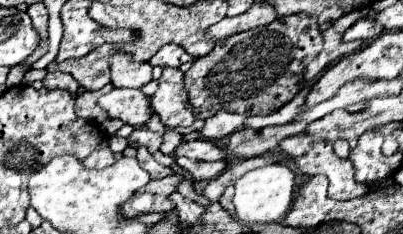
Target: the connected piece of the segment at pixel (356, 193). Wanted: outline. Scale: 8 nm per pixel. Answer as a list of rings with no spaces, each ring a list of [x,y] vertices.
[[[331,143],[327,149],[311,149],[309,169],[301,171],[303,175],[327,175],[329,177],[329,197],[331,199],[351,199],[361,197],[369,191],[367,185],[355,183],[355,169],[349,159],[341,159],[333,153]]]

